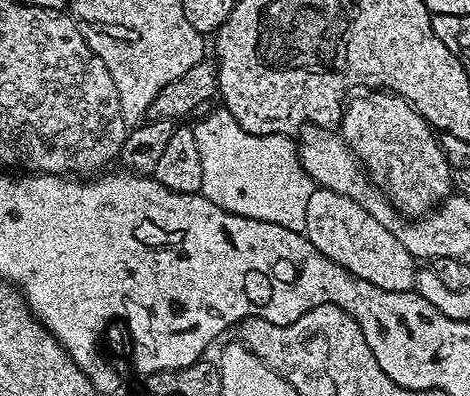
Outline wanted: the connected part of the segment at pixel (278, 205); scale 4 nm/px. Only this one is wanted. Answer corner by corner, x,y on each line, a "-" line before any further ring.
217,107
199,125
193,126
196,135
196,147
200,147
200,171
204,171
202,196
216,203
229,213
244,215
248,219
264,219
264,223
280,223
297,233
306,232
308,219
308,199
316,187
298,158
298,145
293,136
277,133
276,135
254,135
244,131
236,119
224,107

